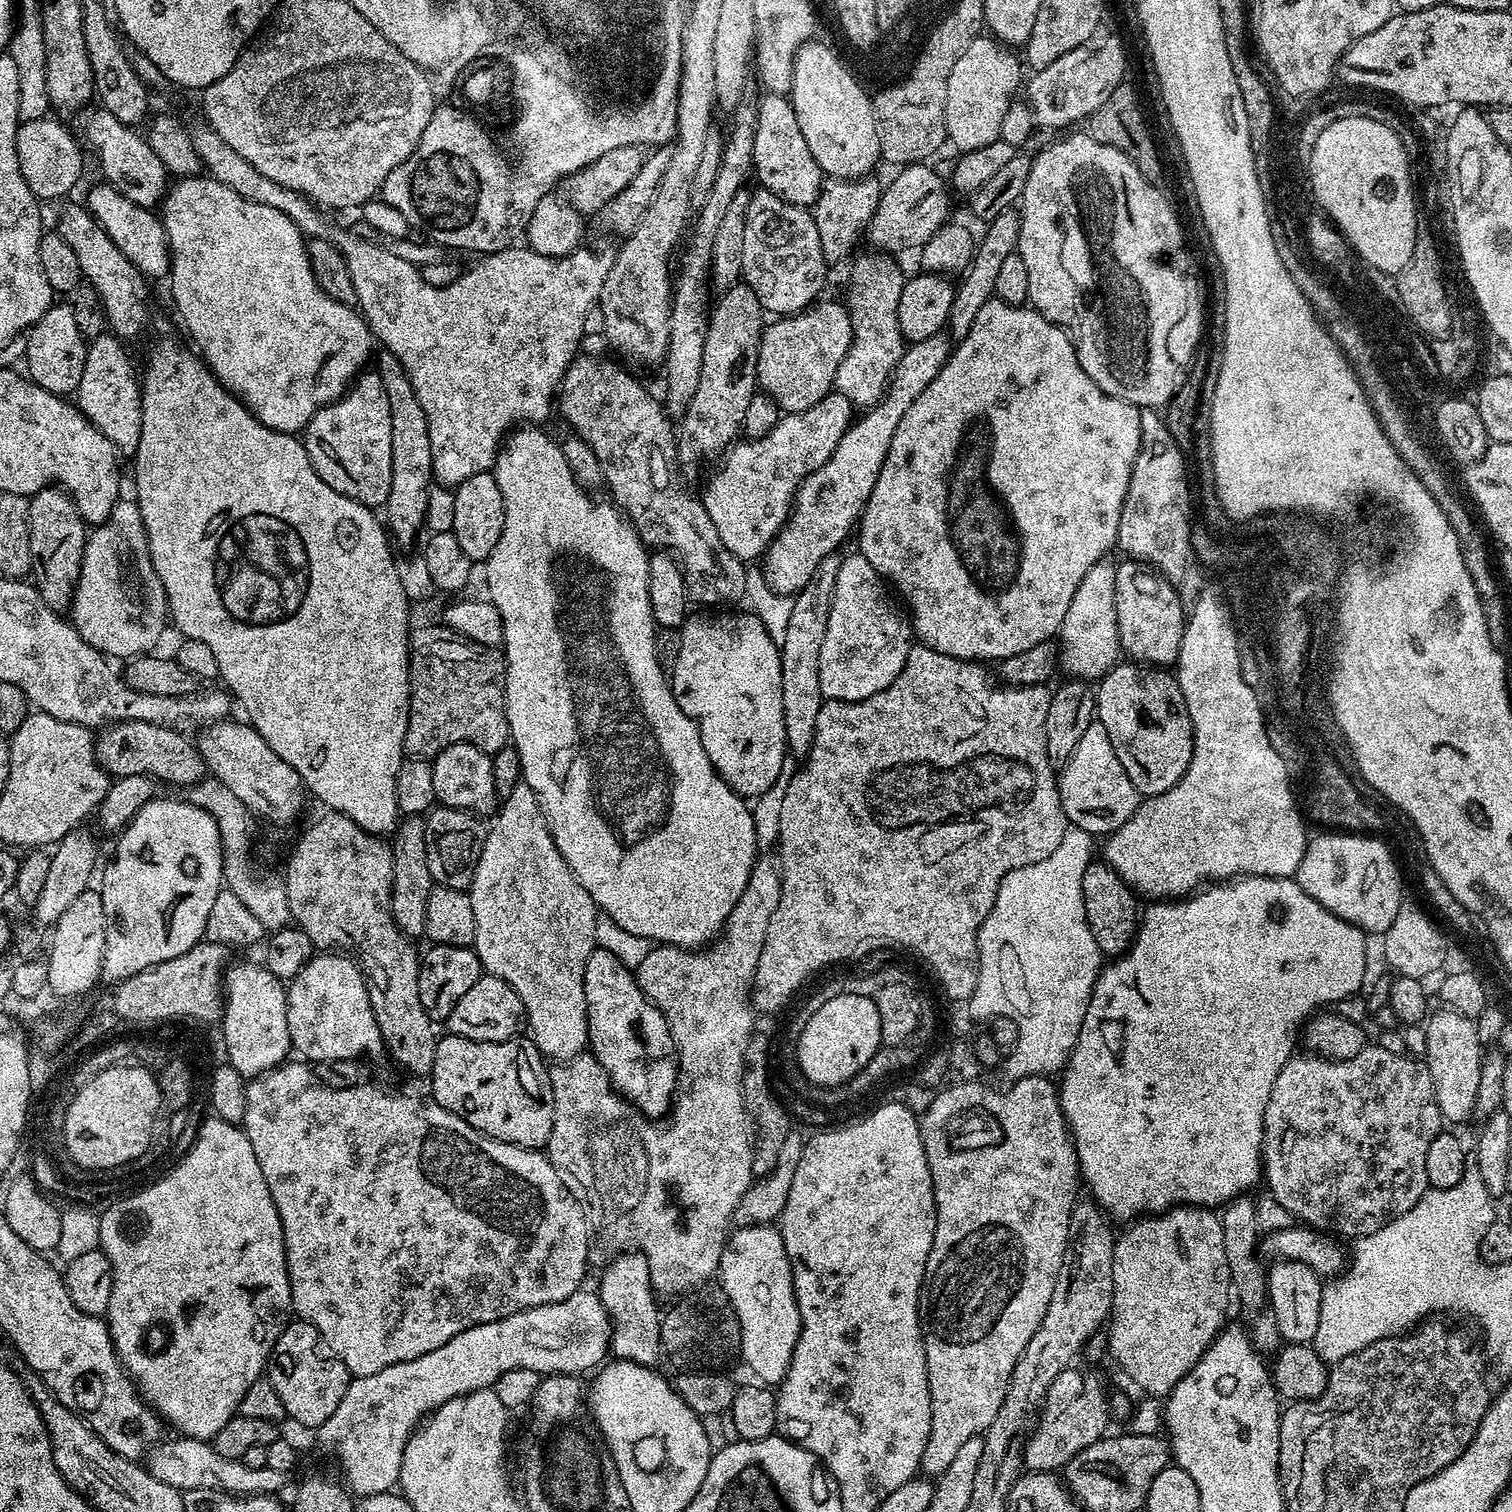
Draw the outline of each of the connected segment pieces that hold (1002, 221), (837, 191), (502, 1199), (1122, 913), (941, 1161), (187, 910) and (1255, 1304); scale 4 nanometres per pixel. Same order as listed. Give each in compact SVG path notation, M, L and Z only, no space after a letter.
M1007 212L999 215L998 218L989 221L988 230L984 236L979 239L976 253L972 262L965 271L963 282L957 285L957 292L954 302L951 304L950 318L946 325L949 337L956 342L964 339L970 332L970 326L973 325L975 315L988 300L993 299L996 291L996 284L999 275L999 269L1003 261L1013 252L1017 251L1020 241L1020 220L1015 213Z
M869 174L858 180L829 179L820 190L820 197L814 205L814 215L818 226L818 238L822 238L822 254L829 265L836 266L856 248L859 240L865 239L868 223L878 210L882 184Z
M292 1063L279 1064L276 1068L271 1068L269 1072L264 1072L261 1076L253 1076L247 1081L246 1114L242 1127L250 1138L250 1146L254 1146L254 1158L258 1158L258 1166L262 1166L262 1178L266 1178L266 1186L270 1186L270 1198L274 1198L274 1206L278 1210L278 1218L282 1222L284 1253L288 1267L290 1294L292 1295L292 1312L299 1319L305 1320L310 1326L314 1326L318 1330L327 1351L343 1362L349 1374L353 1377L378 1374L378 1370L386 1370L386 1366L394 1366L398 1362L410 1362L410 1358L422 1358L422 1354L430 1354L430 1350L438 1350L438 1346L446 1346L446 1342L450 1342L450 1338L462 1334L462 1330L470 1330L474 1326L486 1322L498 1322L510 1314L525 1312L534 1306L557 1304L566 1298L570 1298L570 1294L581 1291L583 1284L580 1283L584 1280L584 1271L590 1268L588 1259L590 1220L582 1207L581 1201L579 1199L576 1201L568 1193L569 1185L560 1169L555 1168L548 1161L547 1155L543 1151L519 1148L516 1144L507 1144L501 1140L492 1140L489 1136L483 1136L481 1132L474 1130L474 1126L470 1126L462 1118L458 1118L453 1112L446 1110L431 1098L419 1100L416 1096L395 1096L392 1092L383 1092L382 1089L375 1088L374 1085L368 1084L369 1082L361 1082L346 1090L330 1090L330 1086L322 1086L322 1082L318 1082L315 1071L307 1063Z
M1093 862L1082 874L1082 902L1086 906L1086 922L1090 922L1090 934L1098 942L1101 953L1108 958L1119 958L1128 951L1136 939L1141 913L1136 912L1137 893L1108 864Z
M1027 1076L1021 1080L1012 1080L1009 1085L1005 1092L999 1092L988 1084L956 1084L953 1088L941 1087L936 1092L934 1102L930 1102L930 1110L926 1110L918 1117L920 1137L926 1162L930 1166L930 1178L934 1186L936 1203L934 1246L930 1246L930 1258L926 1262L924 1271L920 1313L920 1329L924 1335L930 1390L930 1438L926 1438L926 1450L922 1450L920 1472L928 1478L940 1477L950 1467L950 1461L958 1455L958 1449L969 1438L983 1436L990 1422L998 1418L998 1406L1002 1406L1002 1398L1006 1398L1006 1390L1014 1374L1014 1366L1018 1358L1022 1358L1022 1350L1026 1350L1026 1342L1034 1338L1034 1330L1038 1330L1042 1318L1046 1318L1046 1306L1050 1306L1050 1298L1054 1294L1056 1275L1060 1272L1060 1267L1064 1264L1066 1253L1070 1248L1072 1207L1078 1199L1076 1183L1079 1185L1082 1177L1076 1163L1076 1146L1072 1142L1068 1124L1062 1114L1057 1085L1046 1076Z
M184 798L148 800L117 840L120 841L116 853L105 868L103 865L98 885L104 907L104 957L100 971L103 979L111 982L130 978L155 964L170 962L170 958L178 958L178 954L186 954L186 950L201 943L210 910L224 884L223 842L216 819Z
M1241 1194L1223 1205L1219 1218L1222 1226L1222 1242L1226 1246L1226 1262L1230 1262L1231 1291L1234 1293L1235 1303L1237 1300L1252 1315L1250 1335L1253 1346L1261 1353L1272 1354L1281 1347L1282 1341L1276 1319L1272 1317L1271 1311L1265 1310L1268 1280L1265 1265L1260 1265L1260 1260L1256 1257L1256 1247L1259 1244L1261 1247L1262 1244L1262 1231L1258 1224L1256 1203L1257 1201L1251 1195Z

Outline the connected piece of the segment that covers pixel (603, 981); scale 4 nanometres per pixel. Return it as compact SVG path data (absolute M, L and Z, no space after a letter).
M596 948L586 962L584 993L588 1003L588 1048L590 1055L602 1065L609 1085L617 1096L634 1105L643 1116L667 1117L677 1093L677 1048L666 1018L650 1003L638 986L633 969L627 968L610 950Z

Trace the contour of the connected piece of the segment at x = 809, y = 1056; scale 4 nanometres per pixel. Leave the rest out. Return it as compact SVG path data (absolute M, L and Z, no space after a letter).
M845 990L838 998L830 998L818 1014L806 1022L799 1044L796 1061L802 1074L817 1088L838 1088L846 1085L882 1047L878 1006L870 998Z

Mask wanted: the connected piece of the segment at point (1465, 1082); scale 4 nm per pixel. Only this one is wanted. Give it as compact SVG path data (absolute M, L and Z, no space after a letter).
M1441 1007L1441 1012L1433 1011L1423 1025L1426 1036L1424 1056L1434 1082L1434 1094L1438 1110L1445 1121L1460 1124L1473 1119L1478 1098L1478 1078L1482 1075L1482 1045L1478 1038L1476 1021L1471 1016L1463 1016L1453 1008Z

